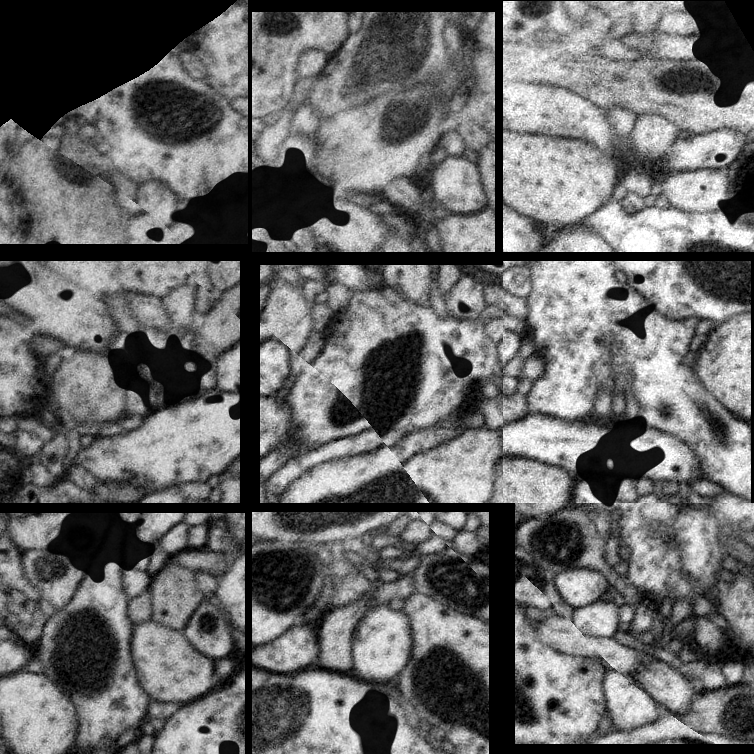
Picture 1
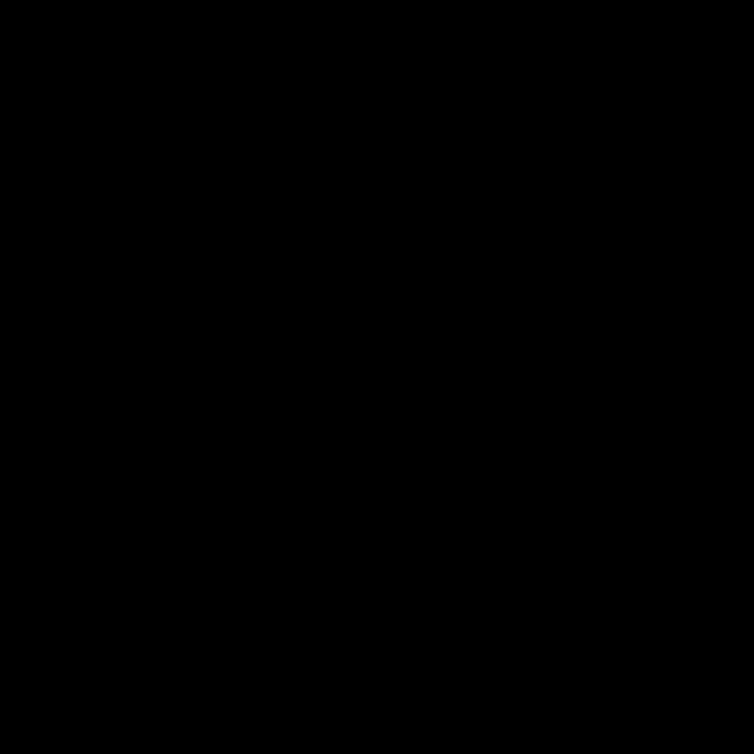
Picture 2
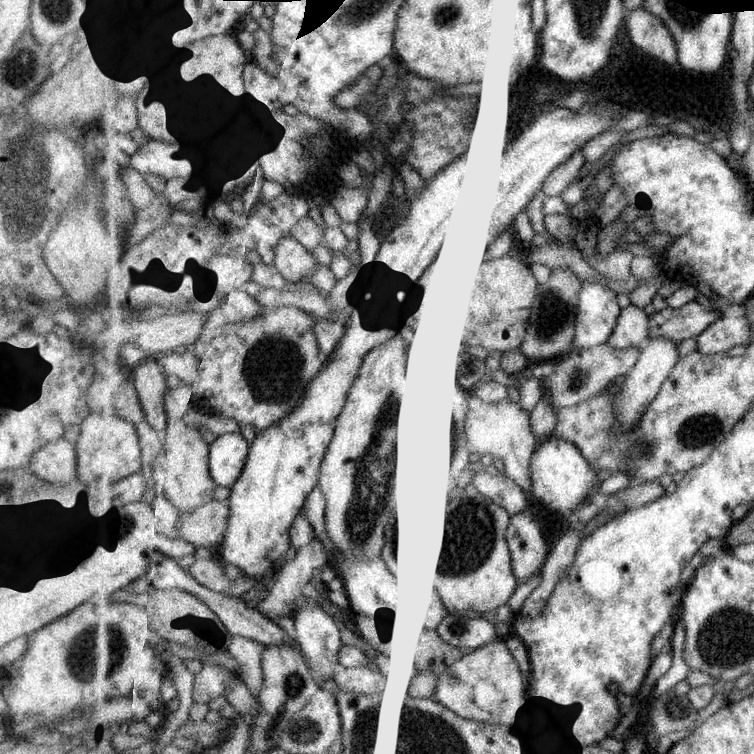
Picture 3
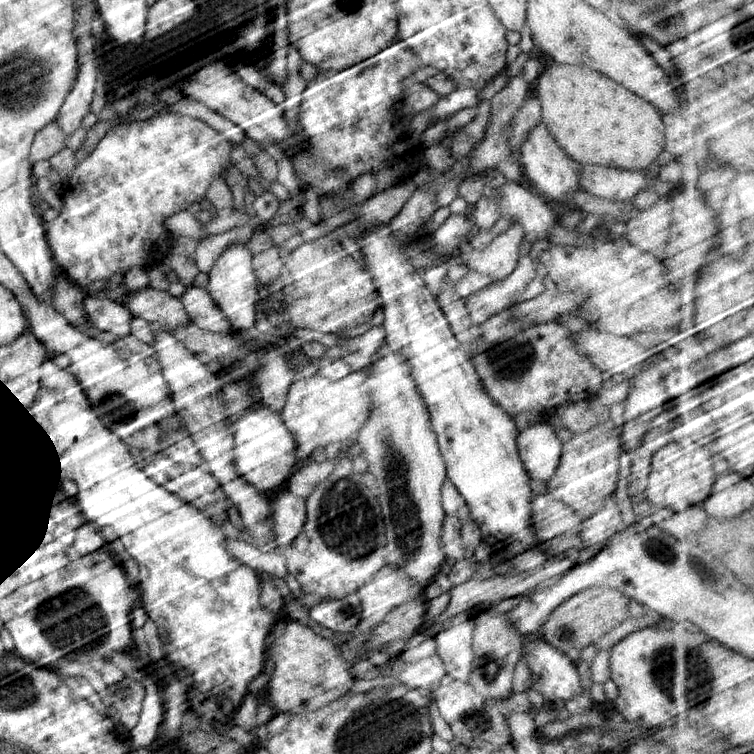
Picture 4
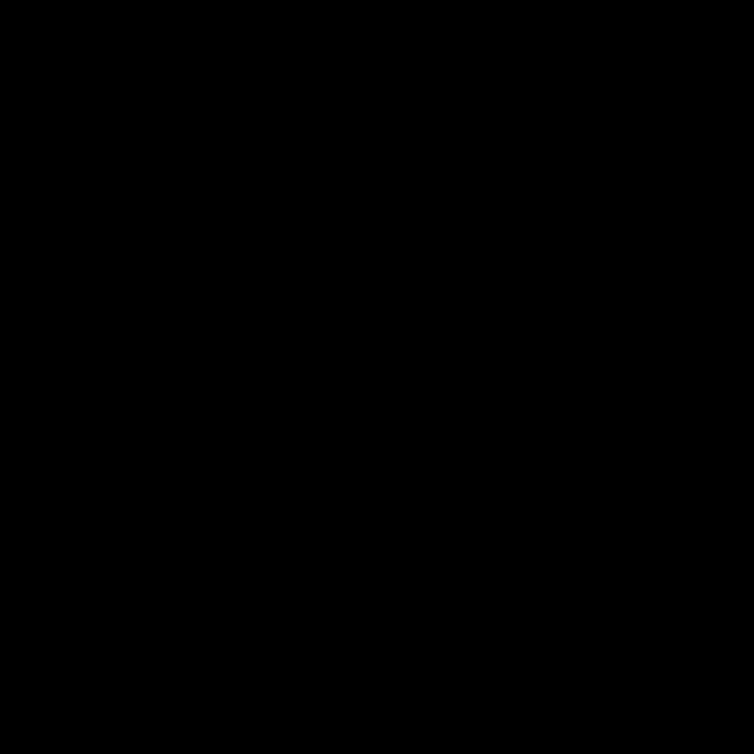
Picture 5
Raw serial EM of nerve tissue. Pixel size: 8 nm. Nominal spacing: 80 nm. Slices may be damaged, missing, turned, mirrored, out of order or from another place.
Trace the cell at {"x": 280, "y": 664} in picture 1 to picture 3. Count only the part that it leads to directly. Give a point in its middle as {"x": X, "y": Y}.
{"x": 528, "y": 549}

